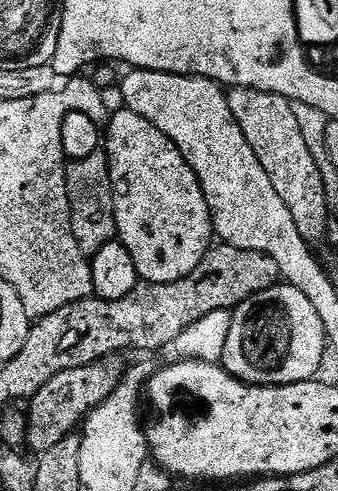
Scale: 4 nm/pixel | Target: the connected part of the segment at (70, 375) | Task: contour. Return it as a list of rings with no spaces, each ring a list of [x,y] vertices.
[[[121,354],[105,356],[101,360],[91,362],[87,366],[79,366],[75,370],[63,370],[33,395],[28,401],[27,415],[29,418],[29,439],[27,448],[33,454],[51,450],[55,442],[63,442],[65,436],[84,425],[85,417],[93,412],[101,403],[109,398],[115,386],[119,386],[127,367],[126,357]]]

